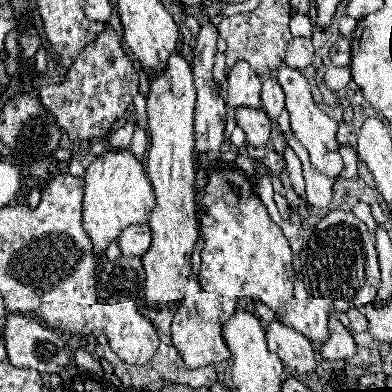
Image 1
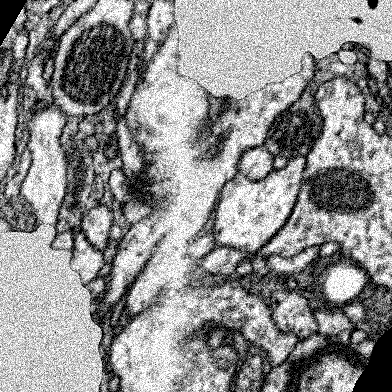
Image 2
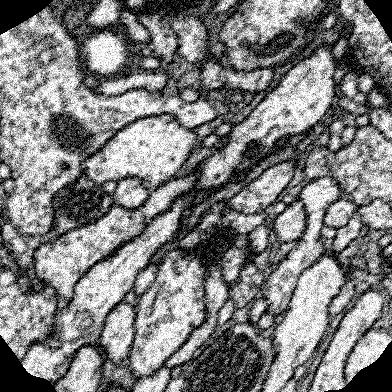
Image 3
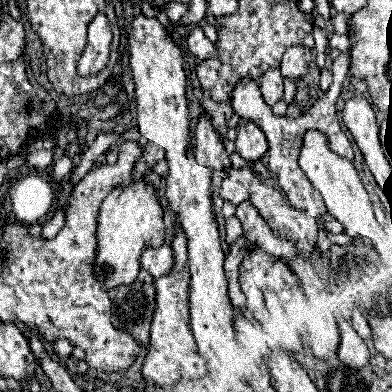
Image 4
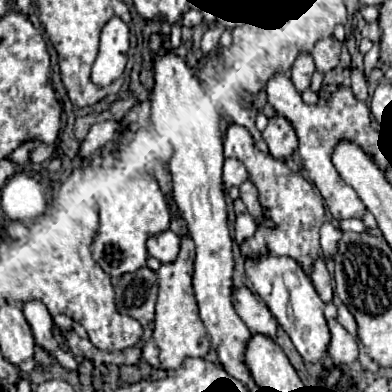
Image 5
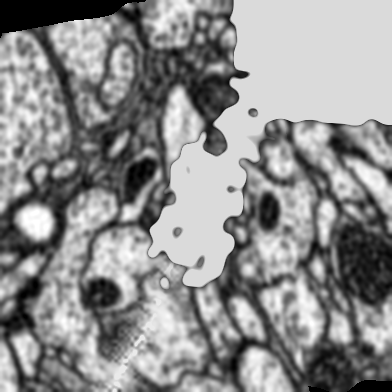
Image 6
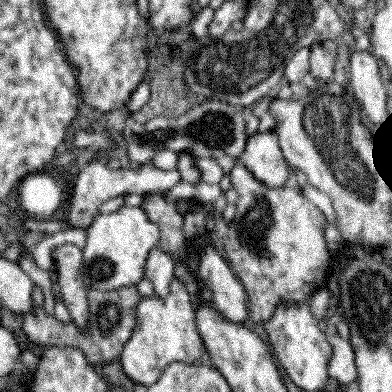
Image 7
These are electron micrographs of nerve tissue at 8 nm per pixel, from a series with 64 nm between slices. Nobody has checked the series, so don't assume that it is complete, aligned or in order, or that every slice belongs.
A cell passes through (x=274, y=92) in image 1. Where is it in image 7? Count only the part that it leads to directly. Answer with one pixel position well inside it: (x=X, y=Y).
(x=298, y=68)

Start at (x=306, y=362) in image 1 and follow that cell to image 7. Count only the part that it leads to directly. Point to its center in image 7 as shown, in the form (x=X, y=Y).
(x=230, y=298)

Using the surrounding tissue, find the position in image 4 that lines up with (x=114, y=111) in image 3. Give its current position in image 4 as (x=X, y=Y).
(x=81, y=223)

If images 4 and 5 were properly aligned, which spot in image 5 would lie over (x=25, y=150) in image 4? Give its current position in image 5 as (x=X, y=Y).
(x=15, y=148)

